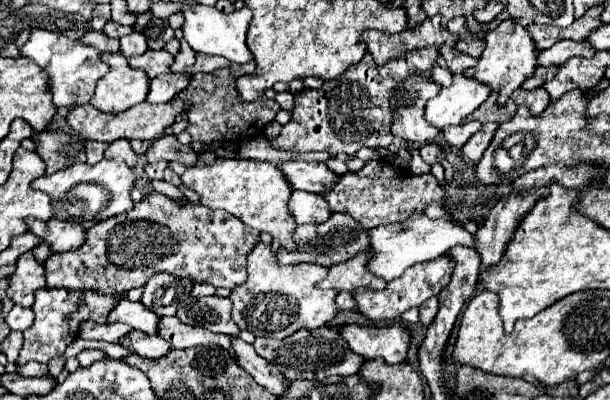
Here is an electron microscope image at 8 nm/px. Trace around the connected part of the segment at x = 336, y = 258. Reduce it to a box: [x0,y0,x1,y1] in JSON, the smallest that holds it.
[278,213,366,267]

